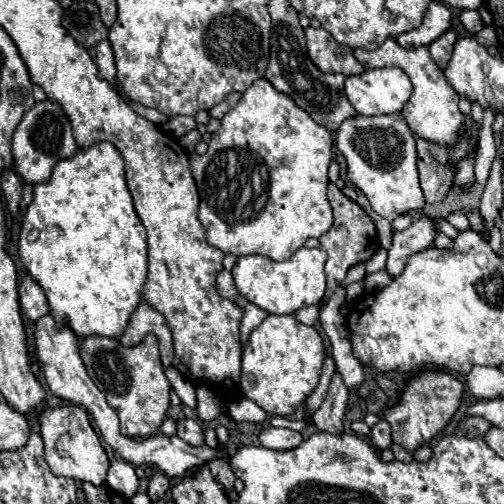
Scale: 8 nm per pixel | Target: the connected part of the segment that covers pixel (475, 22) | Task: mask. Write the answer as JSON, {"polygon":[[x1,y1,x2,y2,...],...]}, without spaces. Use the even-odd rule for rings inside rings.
{"polygon":[[463,10,461,12,461,22,463,26,471,32,471,34,477,34,481,28,483,28,483,22,481,22,481,16,477,10]]}

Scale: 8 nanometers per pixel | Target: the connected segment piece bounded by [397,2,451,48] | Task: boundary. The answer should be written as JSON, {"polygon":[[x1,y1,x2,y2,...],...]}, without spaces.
{"polygon":[[431,2,423,24,411,32,403,32,397,36,397,42,403,48,419,48,429,46,433,40,437,40,443,32,451,28,451,12,441,2]]}

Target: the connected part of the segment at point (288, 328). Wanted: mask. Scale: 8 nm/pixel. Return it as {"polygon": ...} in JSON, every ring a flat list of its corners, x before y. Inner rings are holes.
{"polygon":[[267,316,243,348,241,392,269,416,289,416,317,388,325,356,323,338,313,326,297,322,293,316]]}

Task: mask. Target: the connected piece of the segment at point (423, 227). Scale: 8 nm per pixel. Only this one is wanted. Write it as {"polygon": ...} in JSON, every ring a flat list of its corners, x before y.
{"polygon":[[419,218,409,228,393,234,393,244,389,248,387,272,391,276,399,276,409,260,409,256,427,250,433,246,435,236,439,234,435,222,431,218]]}

